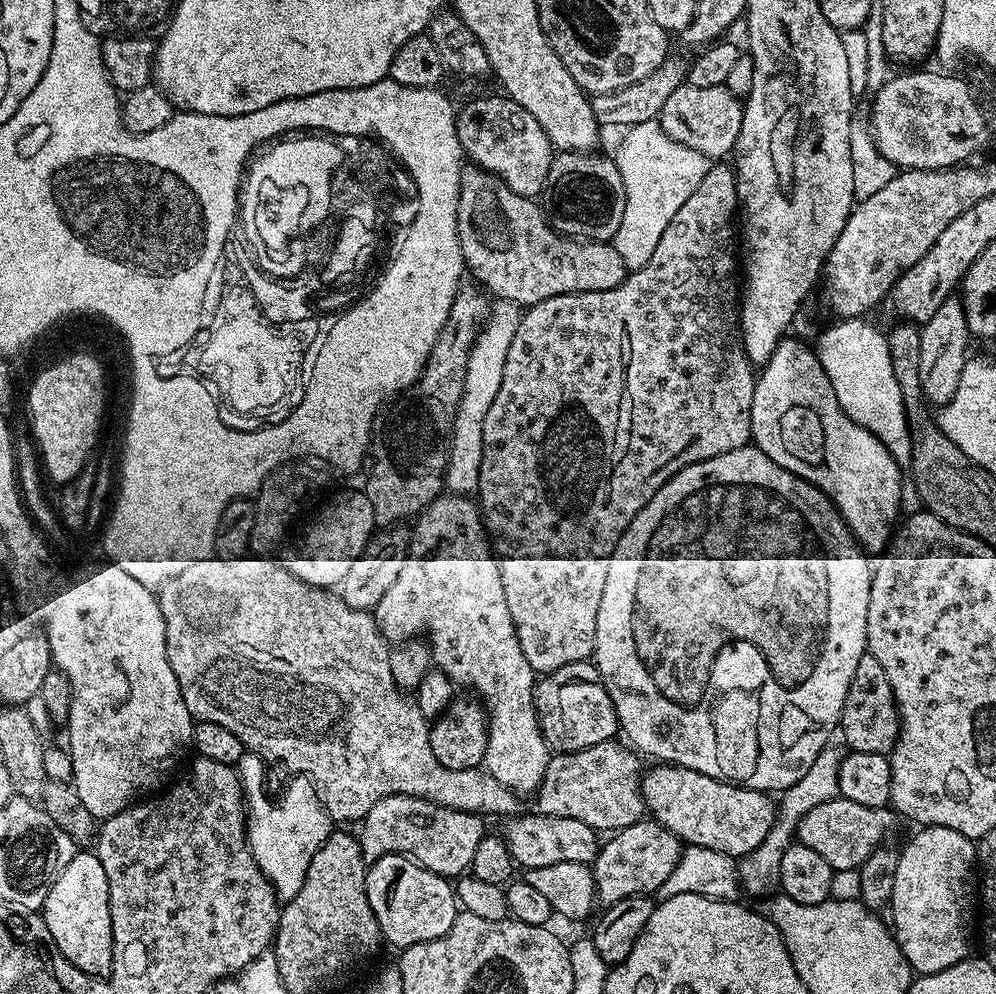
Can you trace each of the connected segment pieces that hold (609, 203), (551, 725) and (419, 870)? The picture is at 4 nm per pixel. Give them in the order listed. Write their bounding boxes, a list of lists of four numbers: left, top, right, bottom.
[[538,151,626,242],[536,660,618,754],[366,852,458,950]]

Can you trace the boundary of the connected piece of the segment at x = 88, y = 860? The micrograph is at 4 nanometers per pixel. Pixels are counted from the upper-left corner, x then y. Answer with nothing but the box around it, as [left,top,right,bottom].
[42,850,112,978]

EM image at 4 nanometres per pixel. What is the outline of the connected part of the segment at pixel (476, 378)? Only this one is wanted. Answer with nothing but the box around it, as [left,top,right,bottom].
[444,300,522,494]

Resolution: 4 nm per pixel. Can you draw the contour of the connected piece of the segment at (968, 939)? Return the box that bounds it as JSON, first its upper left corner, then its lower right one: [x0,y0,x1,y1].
[890,826,978,976]

